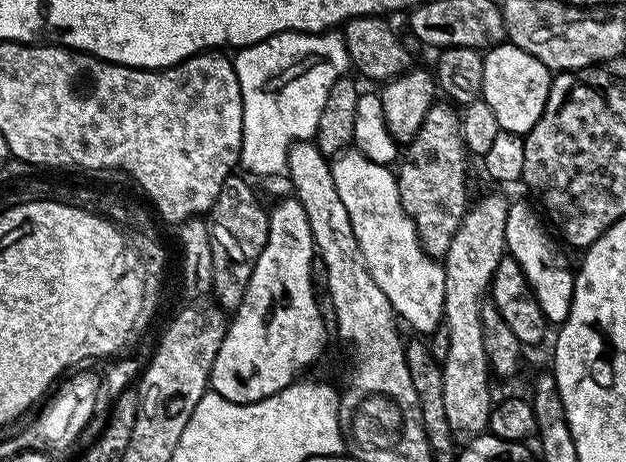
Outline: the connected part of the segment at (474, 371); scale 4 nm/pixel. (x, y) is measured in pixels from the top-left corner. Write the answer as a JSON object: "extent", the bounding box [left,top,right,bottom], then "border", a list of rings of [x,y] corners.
{"extent":[441,196,508,442],"border":[[[490,196],[471,207],[462,218],[462,225],[452,238],[452,246],[444,257],[446,277],[444,278],[444,324],[449,333],[449,349],[446,360],[441,361],[444,386],[445,417],[455,441],[469,442],[483,435],[488,429],[488,418],[492,407],[490,400],[490,363],[484,354],[484,330],[480,330],[480,306],[491,287],[494,271],[500,266],[502,257],[507,255],[506,209],[508,200],[502,196]]]}

